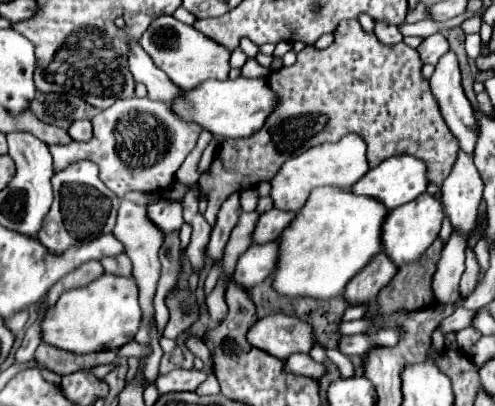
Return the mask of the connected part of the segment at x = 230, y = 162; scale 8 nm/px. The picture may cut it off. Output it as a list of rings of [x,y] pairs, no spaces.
[[[344,20],[334,30],[334,42],[324,48],[316,50],[312,46],[306,46],[302,52],[298,52],[296,64],[280,70],[272,70],[268,74],[268,86],[280,94],[280,106],[272,110],[268,116],[268,122],[264,122],[264,130],[258,130],[252,134],[252,138],[224,138],[214,154],[214,160],[206,172],[200,174],[200,190],[208,200],[206,208],[206,222],[212,226],[216,222],[216,214],[220,210],[220,204],[228,198],[228,194],[236,190],[254,188],[256,184],[264,180],[272,180],[272,176],[280,170],[280,166],[310,150],[312,146],[326,144],[326,142],[338,142],[346,134],[360,134],[364,138],[368,150],[366,158],[370,168],[378,166],[390,156],[410,154],[414,158],[420,158],[428,166],[428,182],[442,186],[444,178],[450,174],[456,154],[460,150],[456,136],[448,130],[438,102],[432,96],[430,80],[422,76],[422,62],[414,48],[400,44],[382,44],[378,42],[374,32],[364,32],[358,20]]]

